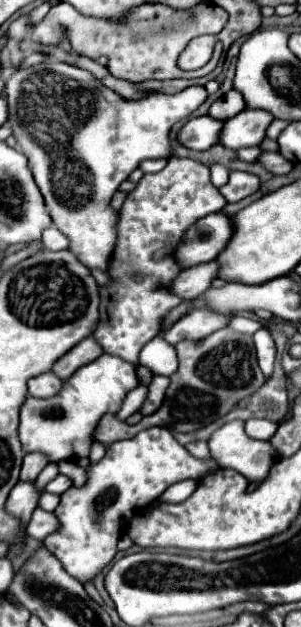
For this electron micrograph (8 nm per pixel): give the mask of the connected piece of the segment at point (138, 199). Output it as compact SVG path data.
M171 157L163 171L143 175L119 211L119 237L107 271L111 283L101 287L101 319L93 337L105 353L139 365L141 347L159 335L165 315L183 301L171 291L173 277L181 273L181 265L175 261L179 241L195 221L225 205L227 201L211 183L209 167L199 161Z

